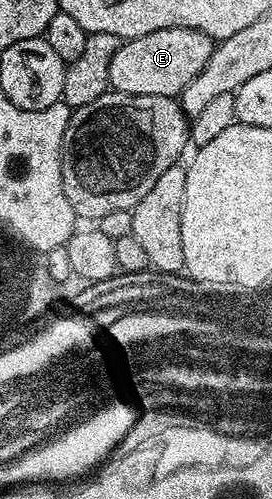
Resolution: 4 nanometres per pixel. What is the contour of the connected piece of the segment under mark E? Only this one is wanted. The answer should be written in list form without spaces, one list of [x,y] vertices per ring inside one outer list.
[[[185,28],[158,29],[157,33],[145,33],[145,37],[120,42],[109,64],[111,87],[130,95],[178,97],[185,85],[189,85],[189,81],[193,81],[193,77],[205,69],[205,61],[209,61],[215,48],[216,44],[205,33]]]

